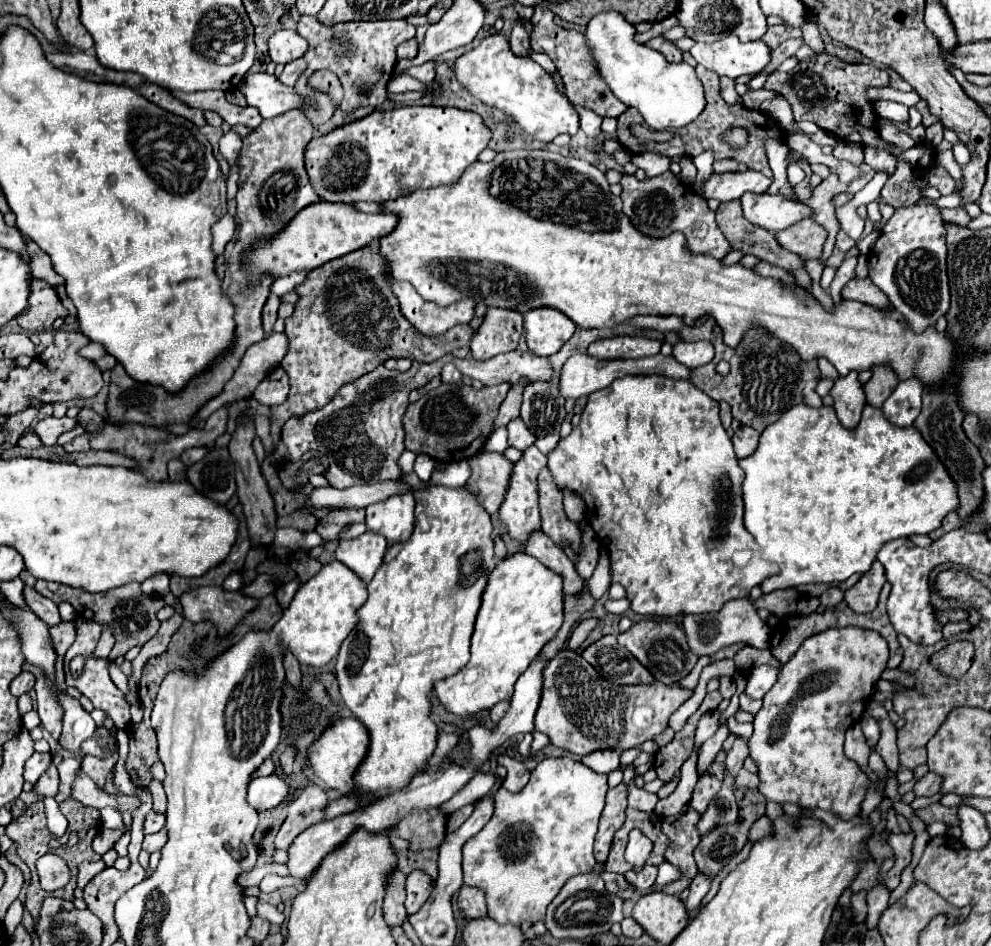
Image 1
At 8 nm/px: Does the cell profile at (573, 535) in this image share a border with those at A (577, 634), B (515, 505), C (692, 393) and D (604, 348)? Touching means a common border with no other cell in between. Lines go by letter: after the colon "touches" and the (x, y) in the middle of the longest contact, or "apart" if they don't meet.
A: apart
B: touches (538, 496)
C: touches (553, 477)
D: apart

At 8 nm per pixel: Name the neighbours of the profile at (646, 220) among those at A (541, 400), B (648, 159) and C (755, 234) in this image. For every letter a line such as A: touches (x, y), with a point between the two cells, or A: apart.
A: apart
B: touches (658, 175)
C: touches (721, 231)

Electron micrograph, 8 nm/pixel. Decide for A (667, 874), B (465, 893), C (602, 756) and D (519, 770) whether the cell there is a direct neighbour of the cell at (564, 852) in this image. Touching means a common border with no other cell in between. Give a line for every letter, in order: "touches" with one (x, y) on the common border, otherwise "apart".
A: apart
B: touches (482, 892)
C: touches (592, 769)
D: touches (520, 789)

